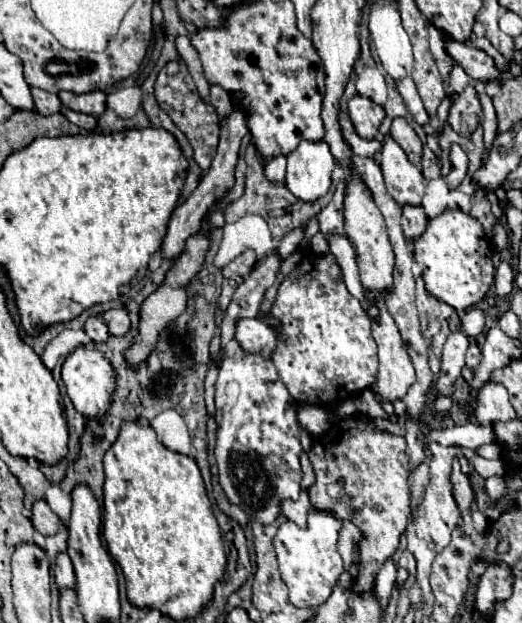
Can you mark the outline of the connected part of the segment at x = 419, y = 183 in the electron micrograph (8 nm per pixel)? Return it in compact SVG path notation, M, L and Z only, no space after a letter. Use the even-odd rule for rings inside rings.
M385 135L383 139L381 171L385 177L387 191L399 205L421 203L421 197L425 193L425 179L419 167L409 163L407 155L391 135Z

